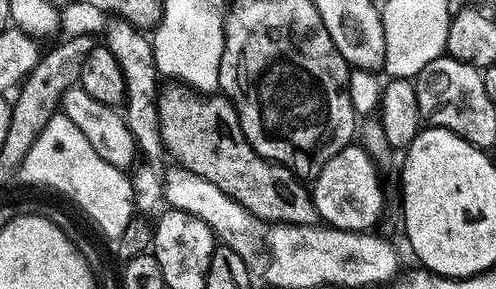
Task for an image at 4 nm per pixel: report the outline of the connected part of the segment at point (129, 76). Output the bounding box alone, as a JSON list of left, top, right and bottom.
[106,16,163,157]

